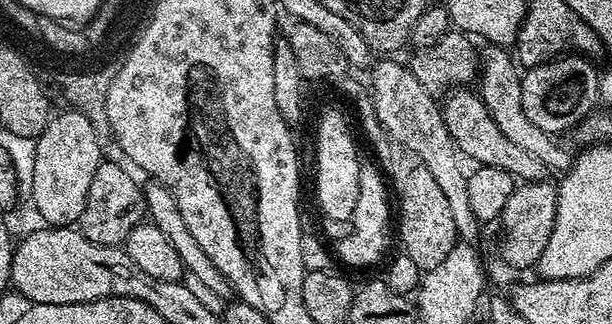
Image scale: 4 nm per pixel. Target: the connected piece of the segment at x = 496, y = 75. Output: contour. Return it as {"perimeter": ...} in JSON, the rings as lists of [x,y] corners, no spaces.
{"perimeter":[[[485,45],[480,52],[480,75],[478,78],[478,93],[490,116],[496,122],[504,136],[516,146],[523,147],[524,150],[544,162],[549,171],[558,171],[564,174],[573,167],[574,156],[568,149],[554,140],[554,136],[543,131],[536,126],[527,114],[524,113],[522,94],[522,74],[513,58],[513,55],[503,45]]]}

